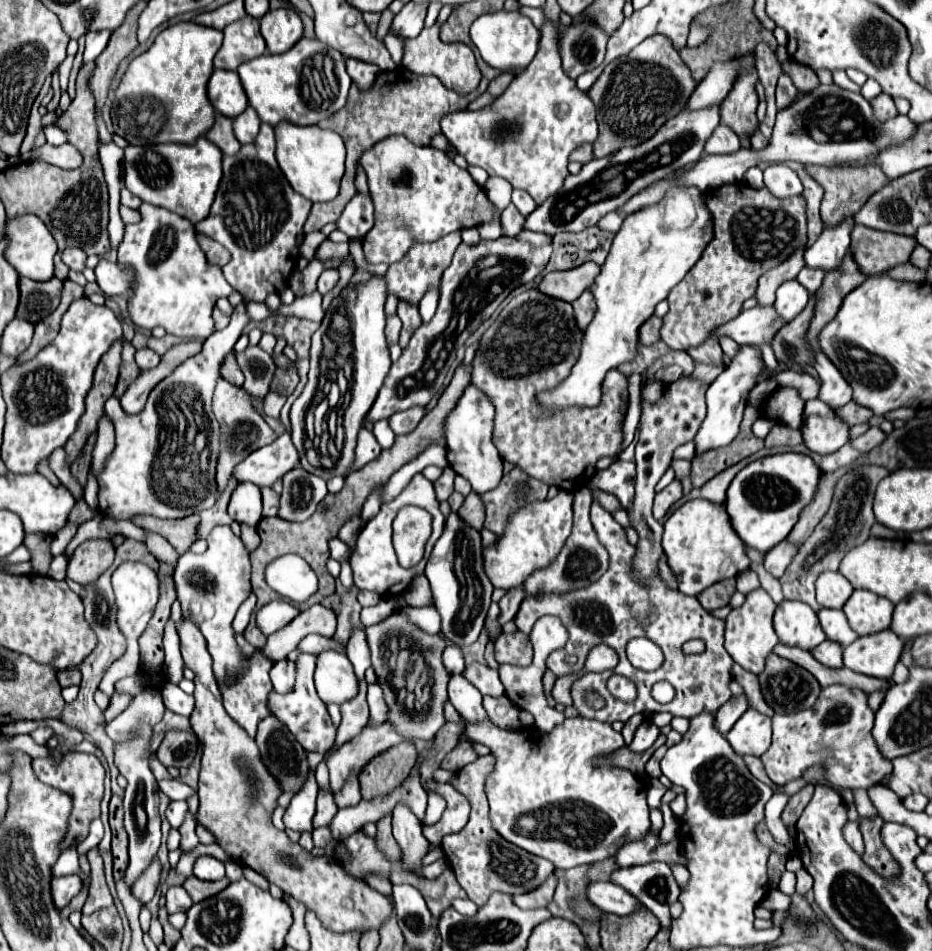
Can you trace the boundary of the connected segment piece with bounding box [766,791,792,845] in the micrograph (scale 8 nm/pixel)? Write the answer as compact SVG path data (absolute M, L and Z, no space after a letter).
M776 791L776 793L770 797L770 801L766 803L766 825L768 825L770 833L776 837L776 841L782 843L782 845L792 845L792 841L788 839L788 833L786 833L782 821L780 821L780 813L782 813L782 809L786 807L788 801L790 801L790 797L788 797L786 793Z

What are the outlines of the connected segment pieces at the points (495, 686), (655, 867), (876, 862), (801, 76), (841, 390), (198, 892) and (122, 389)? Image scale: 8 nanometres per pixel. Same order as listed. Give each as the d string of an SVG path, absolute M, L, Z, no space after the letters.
M472 663L466 665L464 673L462 673L482 695L492 695L492 697L500 697L504 695L504 687L498 679L498 671L490 669L488 665L480 665L480 663Z
M658 861L640 867L618 869L610 875L610 883L620 885L642 905L646 905L662 921L662 927L670 925L672 917L668 907L678 899L680 887L666 863Z
M882 817L860 819L860 831L864 835L864 845L866 845L862 859L878 875L886 879L894 879L900 873L900 865L894 861L894 857L890 857L890 851L886 849L886 845L882 845L882 835L880 835L882 825L884 825Z
M788 59L788 61L782 65L782 69L792 77L794 85L796 85L802 93L810 91L814 85L816 85L816 87L820 85L820 81L818 81L818 77L816 77L816 73L814 73L812 69L806 69L806 65L798 65L798 63L792 61L792 59Z
M822 351L816 353L814 369L818 371L818 375L822 379L818 399L828 403L832 409L846 405L852 399L852 389L850 389L848 381L842 377L842 373L838 373L838 367Z
M190 875L190 877L184 881L182 887L184 887L186 893L192 897L194 903L200 903L200 901L204 901L204 899L220 893L222 889L226 889L228 883L230 883L230 881L228 881L226 877L220 879L220 881L202 881L202 879Z
M126 341L124 343L124 351L122 351L122 365L120 365L120 379L118 379L118 387L114 391L114 397L122 397L126 393L126 389L130 387L130 383L140 375L138 365L134 363L134 353L136 349Z

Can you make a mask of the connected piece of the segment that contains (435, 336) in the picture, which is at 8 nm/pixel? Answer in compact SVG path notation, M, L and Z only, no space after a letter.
M520 231L518 237L500 237L496 241L480 241L478 245L466 245L460 243L454 259L450 263L450 267L444 271L442 275L442 283L440 283L440 303L436 309L436 315L428 321L422 323L410 343L406 345L406 349L402 351L400 359L392 363L382 389L378 391L378 397L374 401L374 405L370 407L370 413L366 415L366 421L380 421L380 419L388 419L390 415L398 413L398 411L406 411L412 407L426 407L430 403L430 399L438 393L440 385L444 383L444 377L452 365L452 361L456 359L456 349L460 345L464 345L464 341L470 337L470 333L474 329L478 329L486 319L492 317L492 313L498 309L498 305L520 285L530 283L548 263L552 253L552 237L546 233L534 233L534 231Z

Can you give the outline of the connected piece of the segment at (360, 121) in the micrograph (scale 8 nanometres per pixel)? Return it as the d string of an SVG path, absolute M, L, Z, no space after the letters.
M476 57L476 59L478 59L478 67L482 69L482 81L480 81L478 89L468 93L468 95L460 95L456 91L444 89L444 85L440 83L438 77L416 75L416 73L410 73L410 69L406 69L406 67L398 67L394 71L378 73L374 83L366 91L352 85L346 107L342 107L338 113L334 113L334 117L328 117L326 121L318 123L320 127L336 131L344 139L344 145L346 145L346 151L348 151L348 155L346 155L346 173L342 177L340 193L338 193L336 199L328 201L328 203L314 203L312 205L312 211L310 211L308 221L304 225L304 233L320 231L326 223L336 221L340 217L344 205L350 203L350 199L358 193L356 185L354 185L354 177L356 177L356 159L360 157L362 151L370 149L370 145L382 141L384 137L390 137L390 135L396 135L396 133L406 135L414 145L430 145L432 137L442 133L440 121L442 121L444 115L466 109L470 101L474 101L478 95L482 95L486 91L488 83L494 77L498 77L500 71L486 65L482 61L482 57Z

